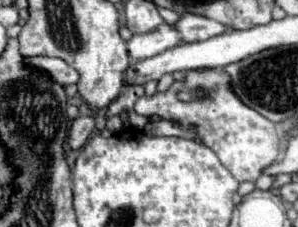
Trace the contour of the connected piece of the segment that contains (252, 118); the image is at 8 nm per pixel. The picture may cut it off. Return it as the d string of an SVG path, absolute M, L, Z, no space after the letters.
M191 70L183 82L173 82L167 92L139 98L135 112L141 116L161 116L163 120L179 122L181 128L197 130L205 146L209 146L221 160L221 164L235 176L235 180L255 182L267 166L279 156L279 134L275 124L245 106L231 90L229 76L221 70Z

